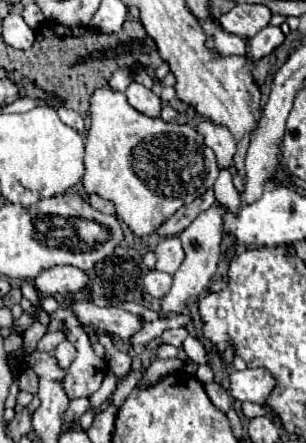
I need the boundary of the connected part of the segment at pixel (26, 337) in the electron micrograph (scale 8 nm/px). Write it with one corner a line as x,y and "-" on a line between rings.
59,307
51,317
53,317
53,321
49,323
49,327
43,327
43,325
31,325
31,327
27,327
27,331
23,333
23,343
25,343
25,347
35,345
35,341
39,341
39,339
43,337
43,333
47,333
47,331
57,331
57,329
65,327
65,329
67,329
67,339
69,339
69,341
75,345
75,349
77,349
77,357
75,357
75,361
71,363
71,367
65,371
65,377
63,377
63,391
67,393
69,399
75,399
75,397
91,397
91,395
99,389
103,377
107,375
107,363
105,363
105,359
97,357
97,353
93,351
93,347
91,347
91,343
89,343
87,333
81,329
81,323
77,321
77,317
75,317
69,309

